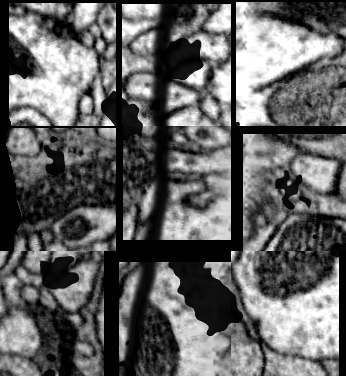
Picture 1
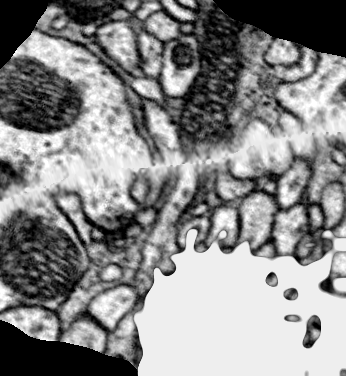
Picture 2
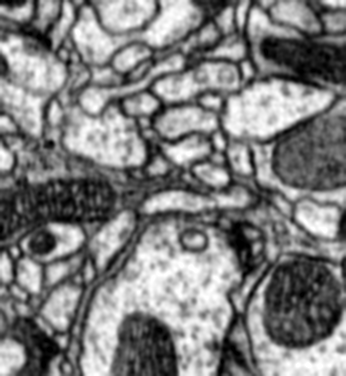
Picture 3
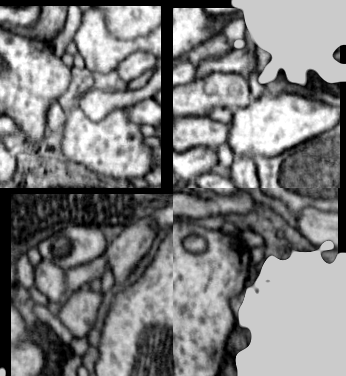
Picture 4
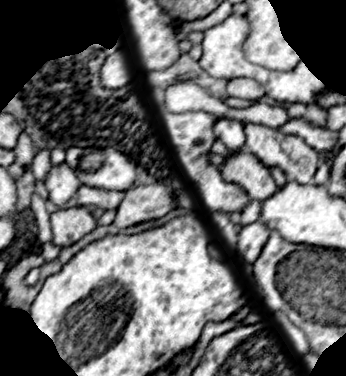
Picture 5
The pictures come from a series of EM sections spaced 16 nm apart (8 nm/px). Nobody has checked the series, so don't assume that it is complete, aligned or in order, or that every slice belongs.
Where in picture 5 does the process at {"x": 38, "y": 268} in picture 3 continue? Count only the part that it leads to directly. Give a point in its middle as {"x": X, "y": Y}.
{"x": 62, "y": 183}

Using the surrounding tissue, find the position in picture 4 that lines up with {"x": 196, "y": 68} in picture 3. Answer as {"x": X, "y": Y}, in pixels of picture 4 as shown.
{"x": 205, "y": 79}

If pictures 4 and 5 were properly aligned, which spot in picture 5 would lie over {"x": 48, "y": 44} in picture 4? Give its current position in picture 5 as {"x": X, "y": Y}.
{"x": 178, "y": 22}

